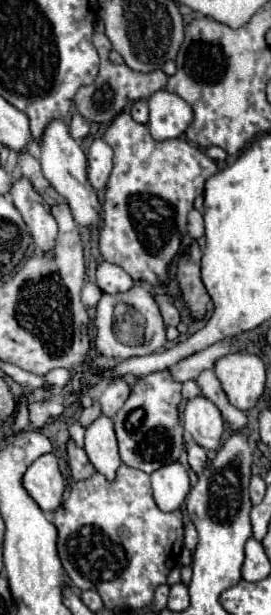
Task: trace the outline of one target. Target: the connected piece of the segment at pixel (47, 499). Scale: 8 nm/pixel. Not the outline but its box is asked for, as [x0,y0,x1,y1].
[23,453,65,513]

